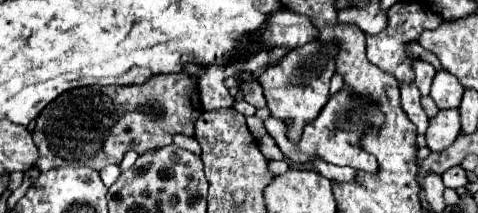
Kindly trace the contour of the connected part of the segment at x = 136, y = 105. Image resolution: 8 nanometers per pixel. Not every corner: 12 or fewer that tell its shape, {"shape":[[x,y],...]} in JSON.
{"shape":[[198,85],[66,91],[36,117],[36,167],[120,163],[194,135]]}

